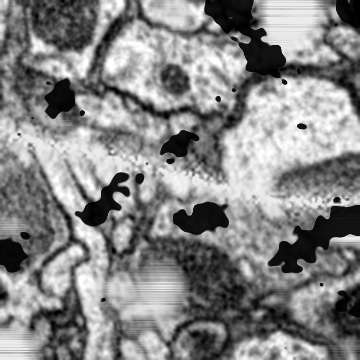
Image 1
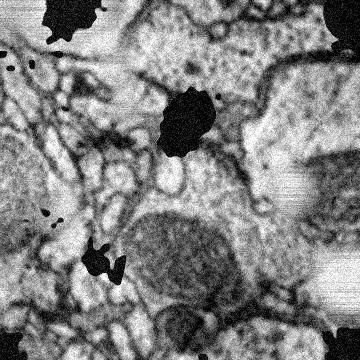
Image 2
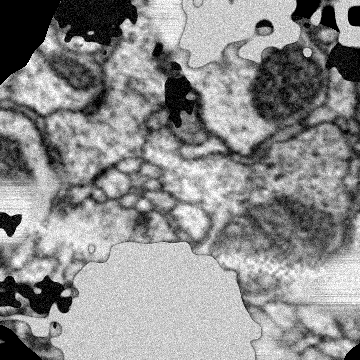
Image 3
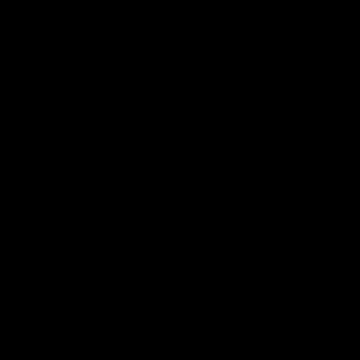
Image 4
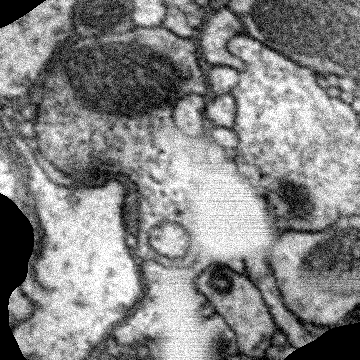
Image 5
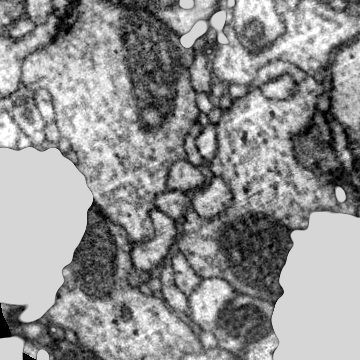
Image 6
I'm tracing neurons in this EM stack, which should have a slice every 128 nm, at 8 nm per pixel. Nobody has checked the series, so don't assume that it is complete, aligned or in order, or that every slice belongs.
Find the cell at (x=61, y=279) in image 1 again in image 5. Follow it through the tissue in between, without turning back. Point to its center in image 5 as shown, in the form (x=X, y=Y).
(x=219, y=27)

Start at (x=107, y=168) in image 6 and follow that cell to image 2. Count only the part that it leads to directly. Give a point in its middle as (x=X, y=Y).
(x=102, y=114)

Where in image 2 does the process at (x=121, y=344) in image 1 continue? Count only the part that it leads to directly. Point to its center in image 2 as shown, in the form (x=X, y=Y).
(x=119, y=337)

